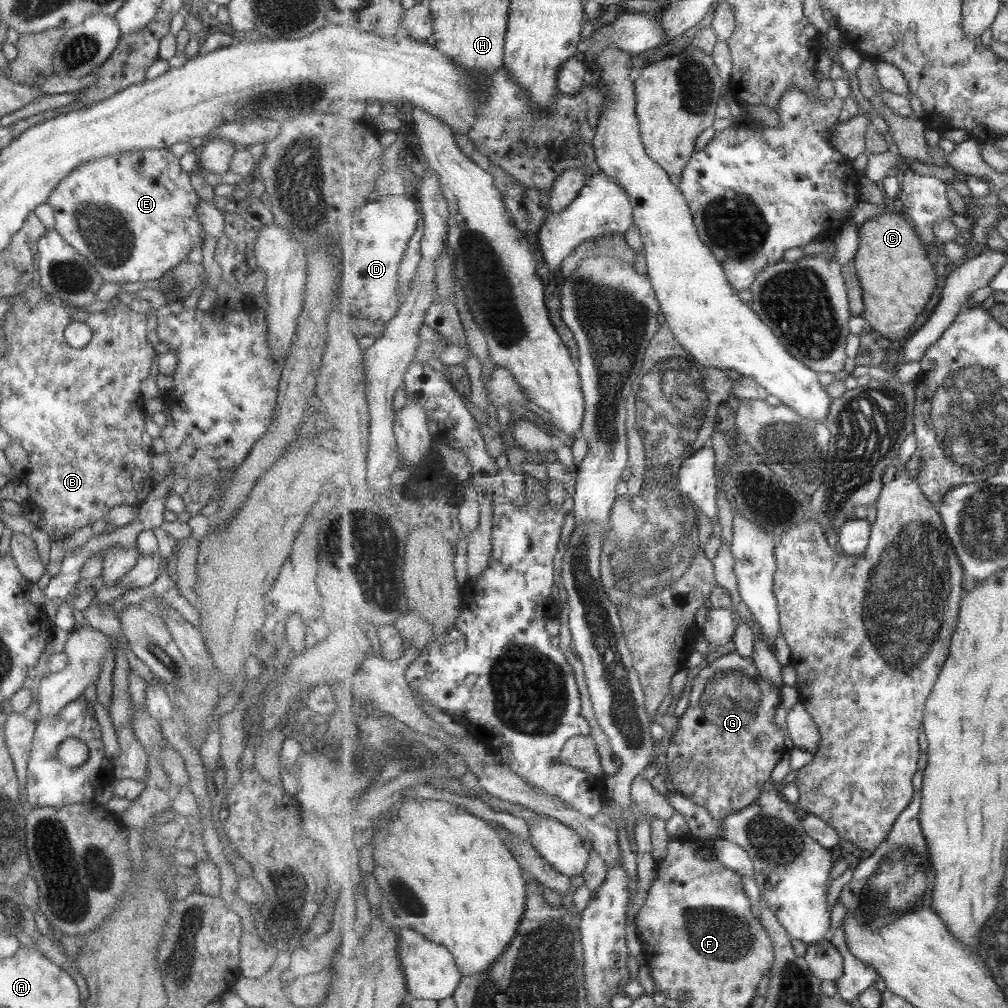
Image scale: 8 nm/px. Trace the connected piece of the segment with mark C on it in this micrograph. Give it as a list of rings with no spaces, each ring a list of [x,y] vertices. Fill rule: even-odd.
[[[883,212],[880,215],[869,217],[859,228],[860,245],[853,260],[856,273],[864,290],[865,312],[862,314],[864,320],[880,332],[886,339],[899,340],[905,338],[909,328],[915,324],[919,314],[925,310],[927,302],[931,300],[931,294],[937,288],[937,272],[927,258],[927,248],[917,232],[913,230],[903,214],[897,212]]]

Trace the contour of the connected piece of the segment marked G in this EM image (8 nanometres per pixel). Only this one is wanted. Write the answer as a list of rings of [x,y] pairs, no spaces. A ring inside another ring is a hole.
[[[737,651],[723,655],[701,669],[691,690],[690,702],[679,720],[679,729],[671,736],[668,746],[668,773],[679,794],[704,806],[714,817],[727,818],[759,798],[765,787],[771,784],[773,766],[787,751],[785,736],[775,722],[777,708],[781,706],[781,691],[761,676],[755,659],[746,659]],[[702,764],[714,768],[709,778],[702,771]]]

